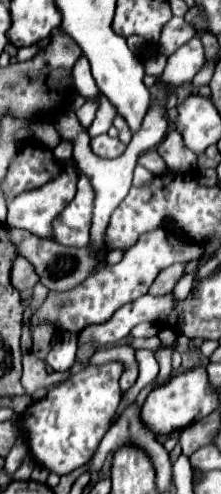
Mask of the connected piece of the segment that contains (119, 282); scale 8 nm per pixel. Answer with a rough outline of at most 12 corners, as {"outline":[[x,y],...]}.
{"outline":[[150,231],[66,295],[48,295],[30,323],[58,331],[98,325],[148,293],[172,263],[200,257]]}

